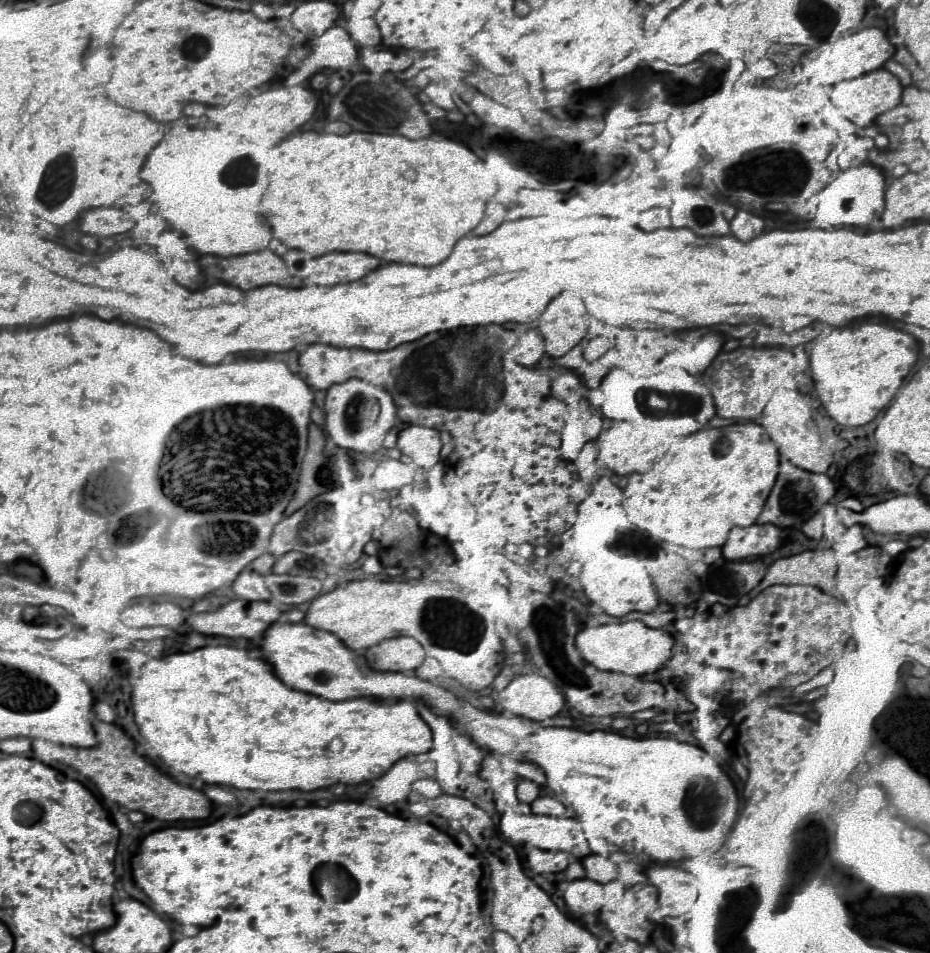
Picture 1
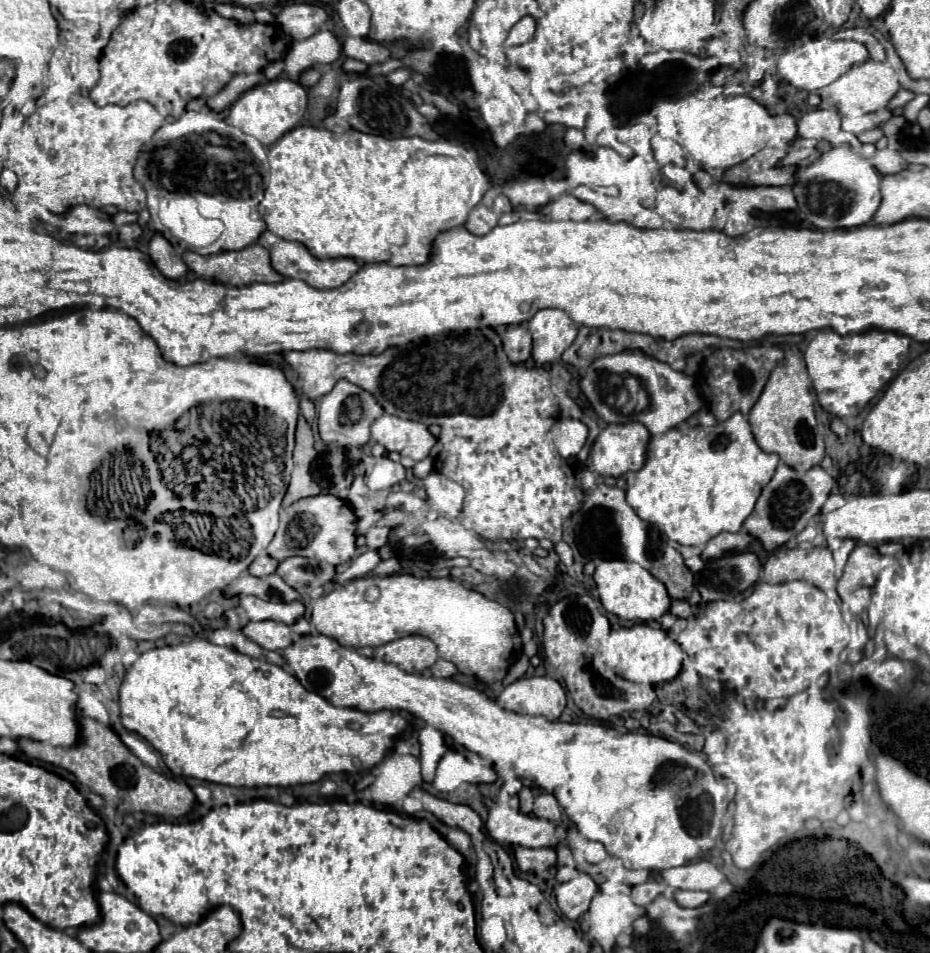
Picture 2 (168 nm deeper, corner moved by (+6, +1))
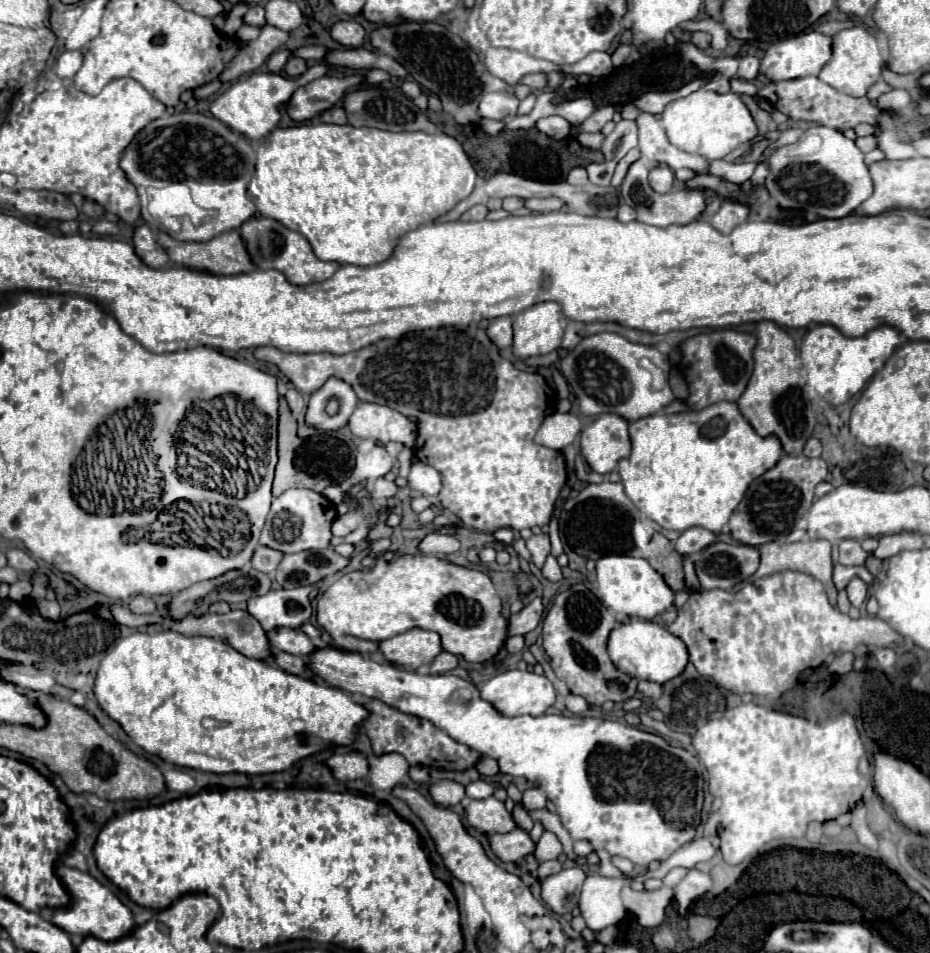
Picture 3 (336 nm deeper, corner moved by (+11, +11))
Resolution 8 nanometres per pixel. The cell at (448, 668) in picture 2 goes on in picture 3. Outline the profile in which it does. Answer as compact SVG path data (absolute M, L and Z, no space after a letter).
M442 651L440 655L434 657L432 665L430 665L430 673L446 673L450 669L454 669L458 665L458 659L452 655L452 653L446 653Z

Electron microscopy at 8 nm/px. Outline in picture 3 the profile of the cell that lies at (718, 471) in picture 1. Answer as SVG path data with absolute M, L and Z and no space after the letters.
M732 401L714 403L702 411L672 415L656 413L638 419L630 425L630 441L630 457L618 463L618 473L626 495L644 515L654 519L660 527L680 533L690 527L704 527L714 533L722 533L750 483L766 469L774 467L782 455L782 447L778 445L778 441L774 441L774 437L758 437L752 425L738 411L738 405Z

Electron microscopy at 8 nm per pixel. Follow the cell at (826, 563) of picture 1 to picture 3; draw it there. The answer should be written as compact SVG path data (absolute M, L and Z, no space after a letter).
M808 539L796 543L770 541L760 547L760 567L756 577L766 577L778 571L802 571L824 585L832 583L832 559L830 543L826 539Z

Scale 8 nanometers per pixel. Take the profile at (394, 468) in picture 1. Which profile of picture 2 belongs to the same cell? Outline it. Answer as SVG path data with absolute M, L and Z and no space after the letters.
M383 457L373 467L373 471L369 473L367 485L369 485L369 489L377 489L379 491L379 489L385 489L385 487L391 487L391 485L399 483L403 477L405 477L405 469L399 463L393 463L387 457Z

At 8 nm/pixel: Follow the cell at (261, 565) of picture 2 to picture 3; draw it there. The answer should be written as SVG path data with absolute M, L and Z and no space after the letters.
M258 545L254 555L252 555L252 567L262 571L262 573L274 573L278 561L282 561L282 553L270 549L270 547L264 547L264 545Z

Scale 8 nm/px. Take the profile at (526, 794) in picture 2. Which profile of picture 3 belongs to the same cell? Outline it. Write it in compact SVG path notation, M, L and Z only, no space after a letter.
M522 803L514 805L514 811L512 811L512 815L514 815L514 819L518 821L518 827L522 827L524 831L530 831L530 829L532 829L534 821L532 821L530 813L524 809L524 805L522 805Z

